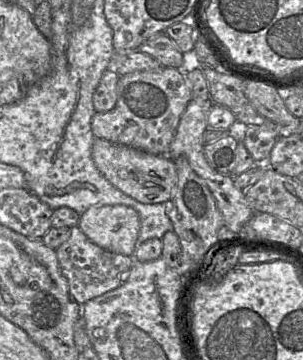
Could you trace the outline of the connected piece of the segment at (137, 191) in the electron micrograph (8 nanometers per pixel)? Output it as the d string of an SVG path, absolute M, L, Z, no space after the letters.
M95 137L92 159L100 173L118 190L143 204L169 201L177 184L175 162L168 156L152 155L128 146Z

